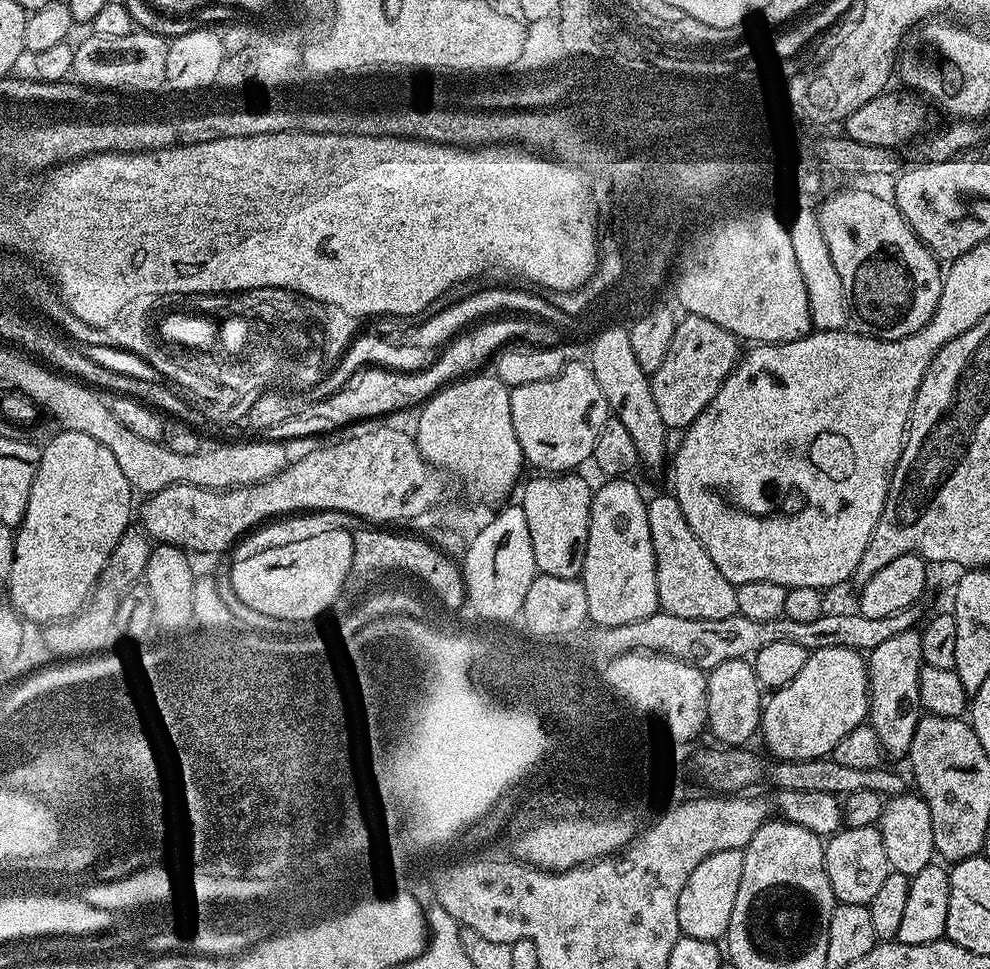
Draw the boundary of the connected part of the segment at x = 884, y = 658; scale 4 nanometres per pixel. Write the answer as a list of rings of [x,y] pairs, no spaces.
[[[913,630],[882,642],[867,653],[870,725],[883,744],[883,751],[903,757],[914,738],[914,730],[922,715],[920,702],[920,670],[925,667],[921,633]]]

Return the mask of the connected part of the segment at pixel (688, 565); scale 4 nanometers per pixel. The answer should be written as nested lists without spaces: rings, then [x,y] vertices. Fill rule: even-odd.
[[[675,495],[651,497],[647,501],[650,536],[653,539],[657,566],[659,607],[678,618],[717,620],[738,613],[737,585],[729,582],[718,570],[702,542],[690,528],[682,506]]]

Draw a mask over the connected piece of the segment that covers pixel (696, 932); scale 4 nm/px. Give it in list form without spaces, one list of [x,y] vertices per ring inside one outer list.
[[[739,848],[710,854],[710,858],[703,860],[698,870],[690,874],[679,898],[678,922],[683,935],[713,942],[726,936],[742,879],[743,856],[743,851]]]

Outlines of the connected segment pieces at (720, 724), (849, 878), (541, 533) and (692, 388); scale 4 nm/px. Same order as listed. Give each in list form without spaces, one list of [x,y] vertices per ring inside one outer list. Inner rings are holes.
[[[751,659],[731,660],[714,666],[706,676],[708,691],[707,731],[717,736],[724,746],[744,746],[752,735],[760,732],[762,715],[762,685],[756,676],[756,669]]]
[[[847,826],[841,827],[840,831],[833,832],[831,836],[827,837],[824,844],[824,868],[826,874],[829,876],[830,886],[833,888],[833,894],[835,899],[841,904],[871,904],[874,894],[878,894],[879,888],[882,887],[882,882],[886,882],[886,878],[889,874],[888,859],[886,858],[886,846],[882,846],[882,834],[879,827],[865,826],[862,828],[849,828]]]
[[[536,474],[524,488],[522,507],[526,514],[526,524],[530,526],[530,542],[534,542],[534,560],[540,572],[554,574],[554,578],[579,577],[586,560],[594,488],[576,475],[580,474]]]
[[[691,314],[685,317],[684,321],[681,319],[675,325],[673,341],[665,360],[650,376],[654,402],[658,402],[658,414],[662,414],[662,422],[669,430],[687,428],[694,418],[698,418],[698,414],[702,414],[702,410],[706,410],[706,406],[710,406],[724,379],[740,363],[742,355],[741,341],[721,324]]]

